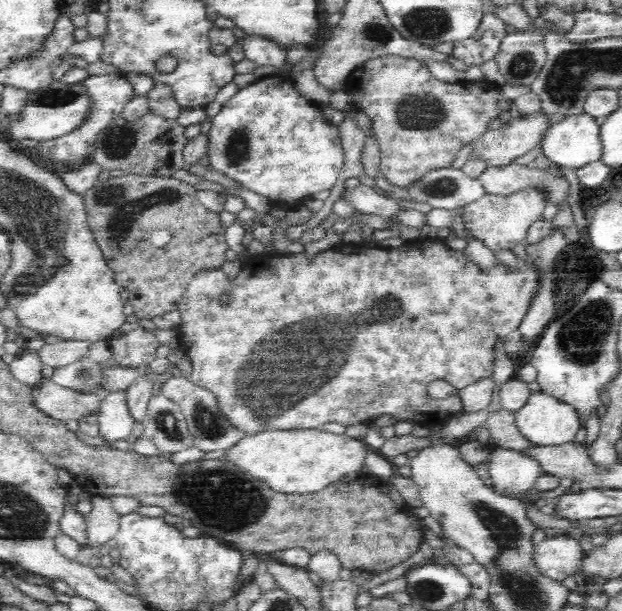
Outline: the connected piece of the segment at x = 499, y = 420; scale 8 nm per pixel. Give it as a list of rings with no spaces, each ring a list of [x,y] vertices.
[[[503,407],[493,411],[484,424],[491,433],[493,443],[497,447],[522,452],[522,450],[536,447],[530,443],[517,428],[515,415]]]

